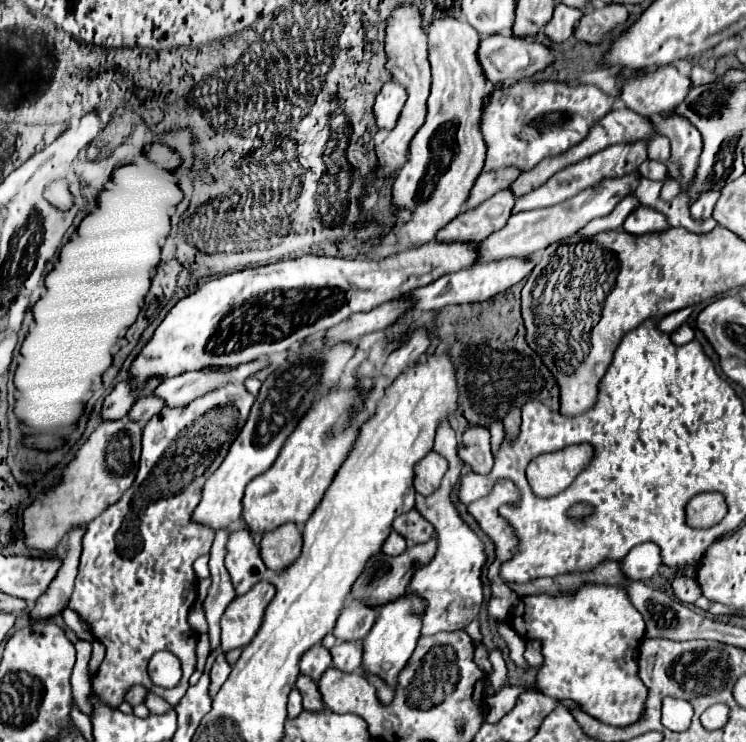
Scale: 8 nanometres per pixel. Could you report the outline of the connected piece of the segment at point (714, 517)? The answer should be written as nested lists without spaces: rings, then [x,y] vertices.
[[[721,493],[695,495],[687,505],[687,523],[691,527],[711,527],[719,523],[727,513],[727,505]]]

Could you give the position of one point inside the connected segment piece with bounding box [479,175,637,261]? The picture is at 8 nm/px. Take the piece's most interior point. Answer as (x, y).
(526, 233)

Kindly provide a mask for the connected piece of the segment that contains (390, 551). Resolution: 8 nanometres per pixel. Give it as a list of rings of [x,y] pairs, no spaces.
[[[391,533],[387,539],[385,539],[385,545],[383,545],[383,553],[385,555],[399,555],[399,553],[403,553],[405,551],[405,539],[399,535],[399,533]]]

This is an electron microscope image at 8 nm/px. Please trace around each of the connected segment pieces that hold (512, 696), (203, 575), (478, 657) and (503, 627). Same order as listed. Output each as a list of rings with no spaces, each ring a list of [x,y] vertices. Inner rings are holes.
[[[506,686],[486,699],[487,709],[485,721],[490,724],[497,723],[516,704],[516,701],[523,691],[537,691],[534,687],[525,688],[517,686]]]
[[[203,555],[203,557],[199,557],[197,561],[195,561],[195,573],[197,573],[197,579],[199,581],[203,581],[203,579],[207,579],[209,577],[209,555]]]
[[[477,645],[477,649],[475,649],[475,663],[477,663],[485,673],[491,673],[491,663],[489,663],[489,659],[487,659],[487,649],[485,649],[485,645]]]
[[[497,623],[497,633],[499,633],[499,637],[505,641],[505,645],[507,645],[507,649],[509,649],[509,659],[519,667],[519,669],[529,669],[529,665],[525,665],[525,657],[523,657],[523,653],[525,653],[525,641],[507,625],[507,623]]]

